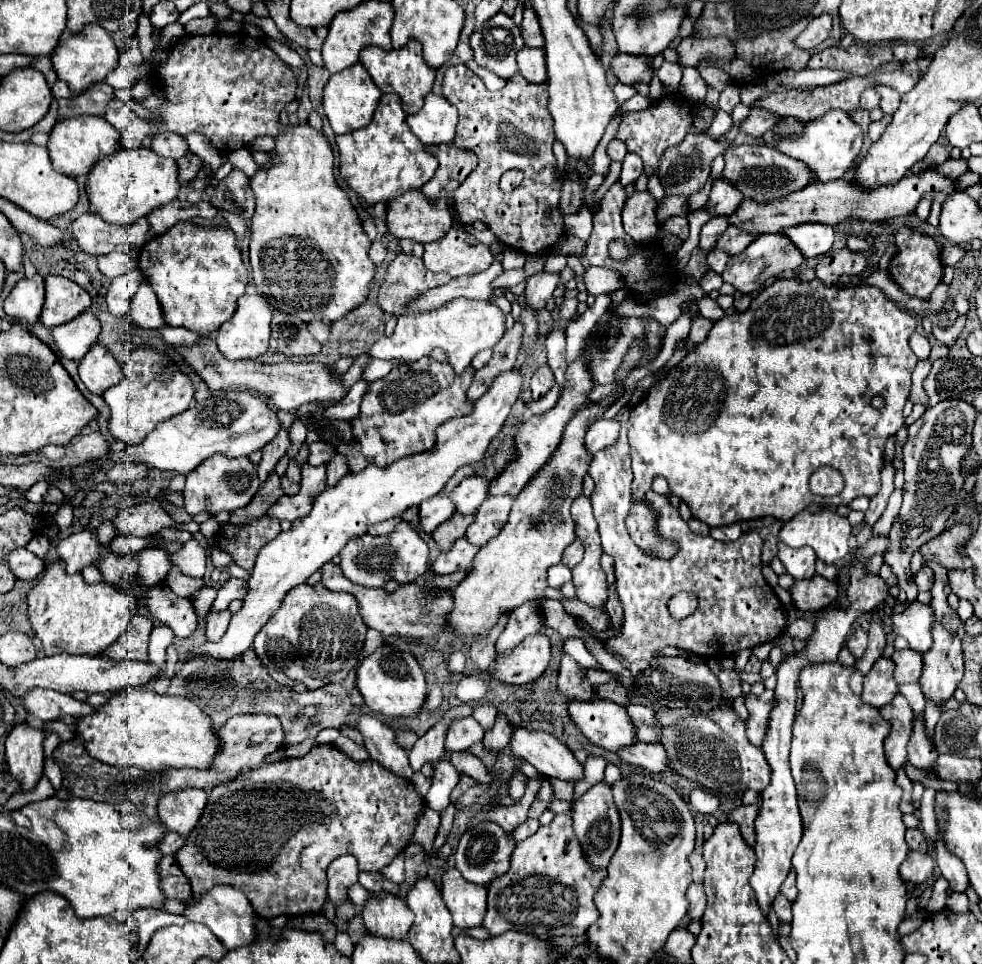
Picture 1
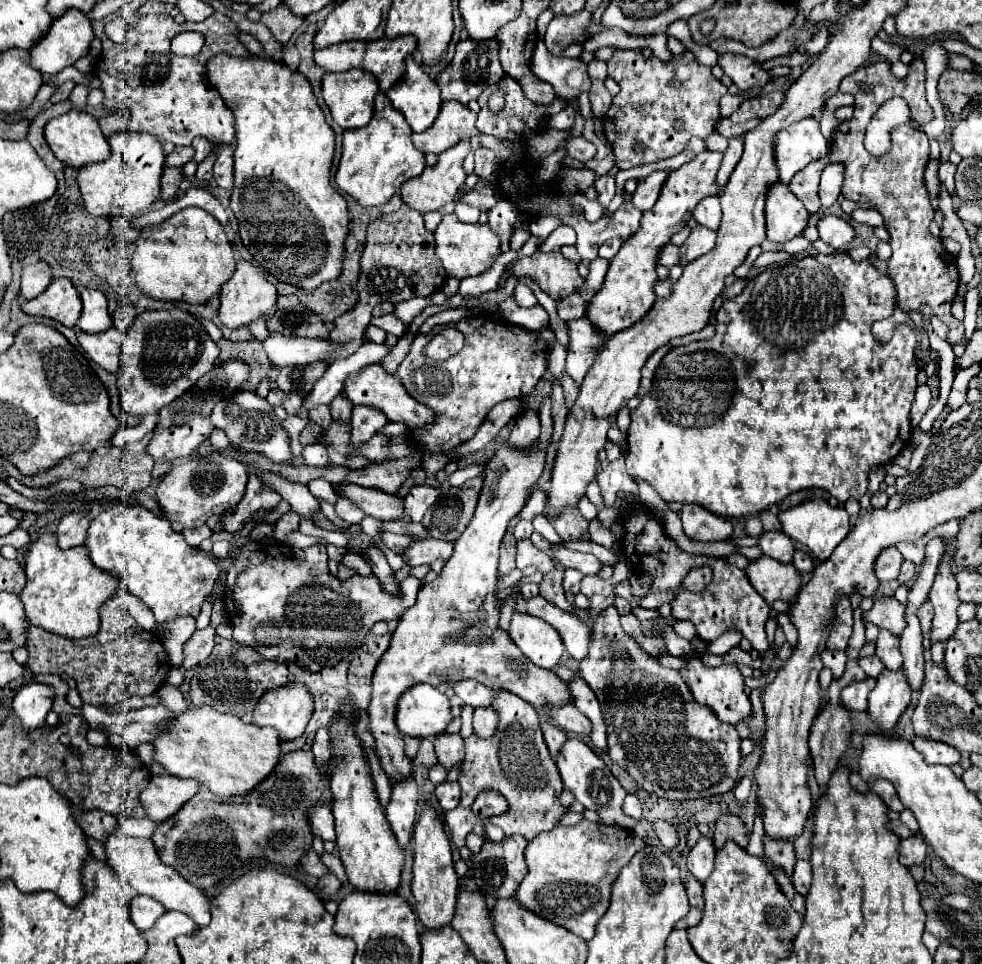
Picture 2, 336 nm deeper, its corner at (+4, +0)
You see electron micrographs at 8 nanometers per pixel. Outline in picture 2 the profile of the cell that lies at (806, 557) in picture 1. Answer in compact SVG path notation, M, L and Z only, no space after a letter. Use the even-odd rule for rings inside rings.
M769 531L761 535L759 547L763 549L763 553L771 559L777 559L783 565L789 565L793 561L793 553L795 553L795 545L791 543L791 539L781 533L781 531Z

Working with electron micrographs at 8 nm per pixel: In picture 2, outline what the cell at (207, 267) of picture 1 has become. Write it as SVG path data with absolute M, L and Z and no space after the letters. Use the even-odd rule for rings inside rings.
M195 207L179 211L157 227L145 227L131 255L133 281L145 295L159 301L185 301L191 305L201 305L217 297L229 281L229 275L233 275L235 265L233 245L221 223Z

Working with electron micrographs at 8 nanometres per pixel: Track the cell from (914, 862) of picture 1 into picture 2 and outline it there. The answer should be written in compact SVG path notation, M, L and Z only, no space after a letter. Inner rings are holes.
M917 835L917 837L911 837L911 839L903 839L901 841L901 847L899 847L899 861L905 865L905 867L911 867L911 865L919 865L923 863L923 859L927 857L927 845L925 841Z

